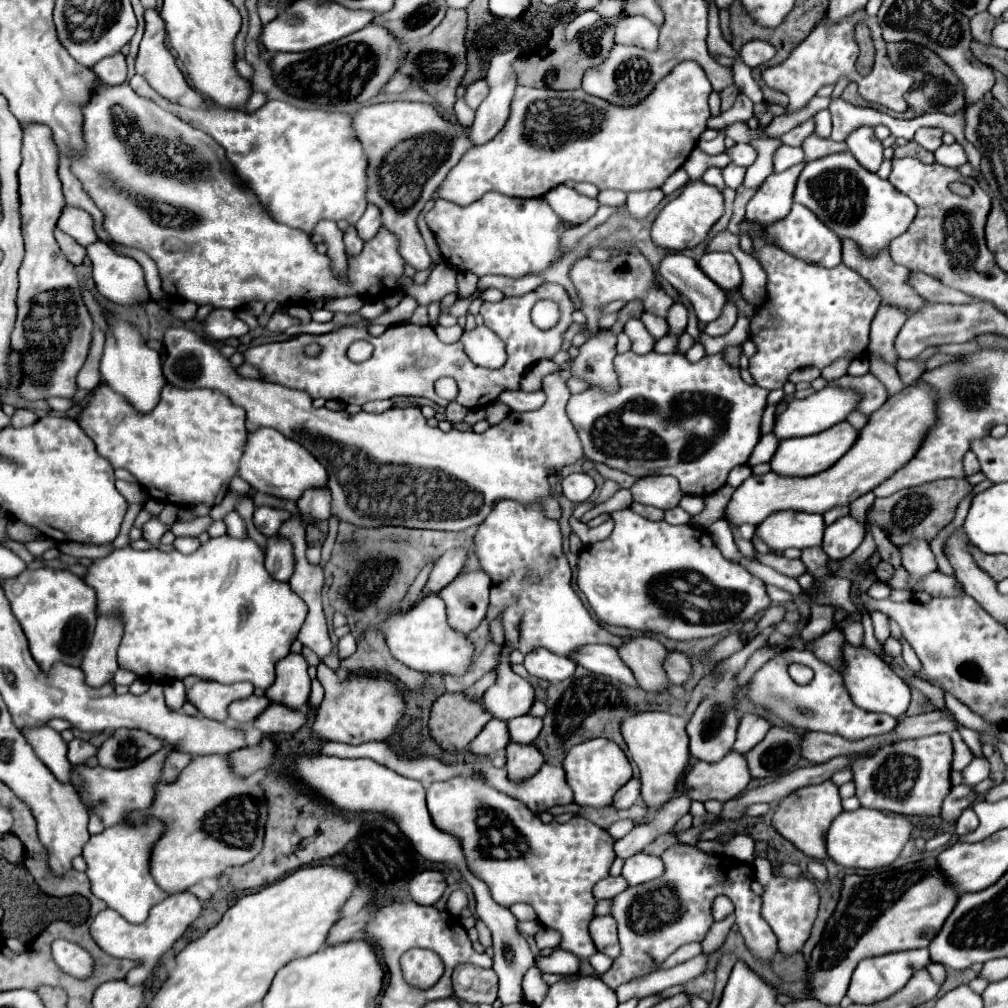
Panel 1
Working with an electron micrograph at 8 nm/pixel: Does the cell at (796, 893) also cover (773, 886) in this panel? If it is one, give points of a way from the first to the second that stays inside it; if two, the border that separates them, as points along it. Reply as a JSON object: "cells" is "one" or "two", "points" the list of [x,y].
{"cells":"one","points":[[797,891],[788,888]]}

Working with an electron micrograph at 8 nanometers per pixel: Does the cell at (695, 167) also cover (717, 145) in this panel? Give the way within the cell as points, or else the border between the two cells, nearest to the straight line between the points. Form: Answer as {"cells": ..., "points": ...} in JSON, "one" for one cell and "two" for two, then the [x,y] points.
{"cells":"two","points":[[697,147],[700,148],[700,150],[703,150],[706,154],[709,154],[709,156],[718,156],[719,154],[726,152]]}

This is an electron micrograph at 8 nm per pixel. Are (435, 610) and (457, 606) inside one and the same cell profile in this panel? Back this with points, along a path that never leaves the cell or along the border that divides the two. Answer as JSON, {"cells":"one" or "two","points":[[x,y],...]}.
{"cells":"two","points":[[438,595],[445,602],[448,624],[454,630],[467,635]]}

